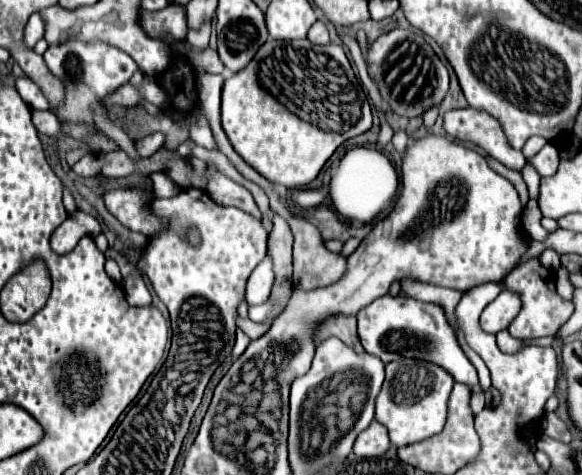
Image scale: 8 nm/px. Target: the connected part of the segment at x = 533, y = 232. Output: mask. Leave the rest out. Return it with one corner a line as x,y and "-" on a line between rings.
535,200
527,202
525,214
521,218
521,224
527,230
527,234
531,236
531,240
537,240
537,242
545,242
547,240
549,232
541,226
541,210
539,210
539,206
537,206

